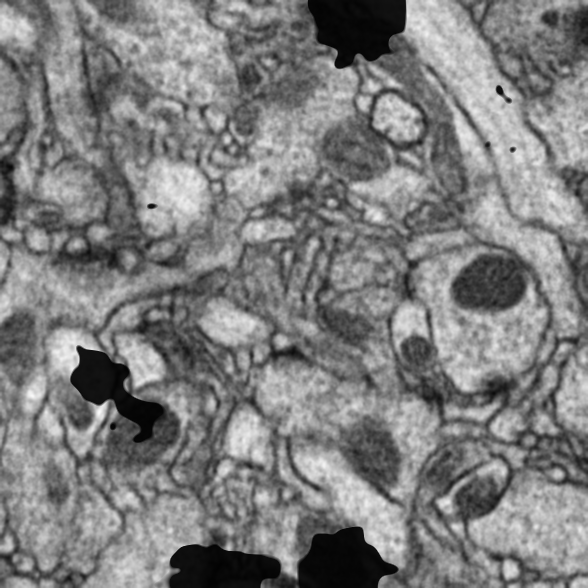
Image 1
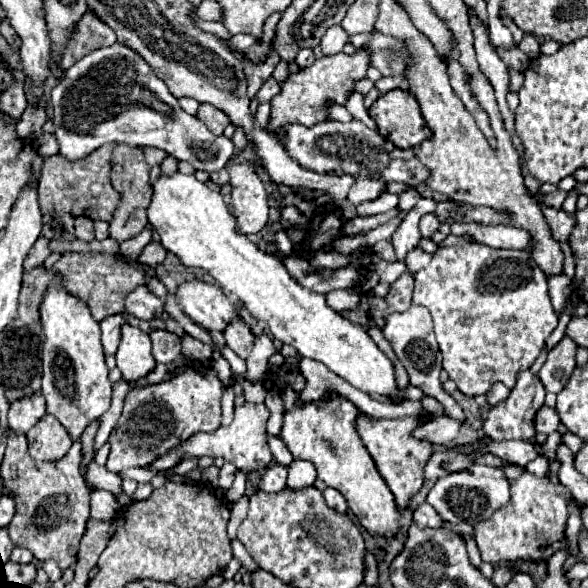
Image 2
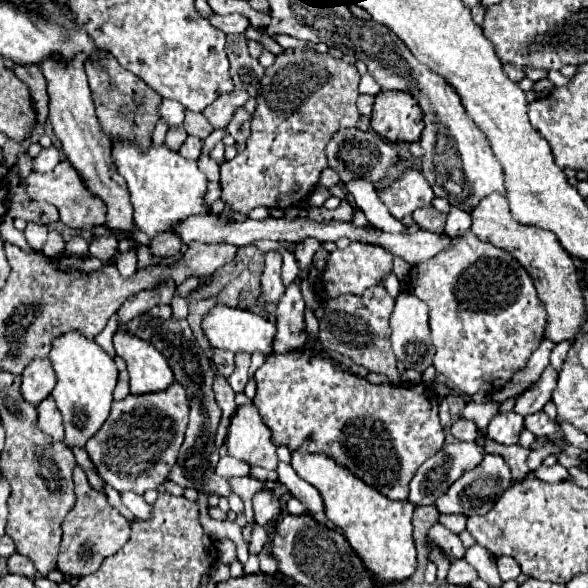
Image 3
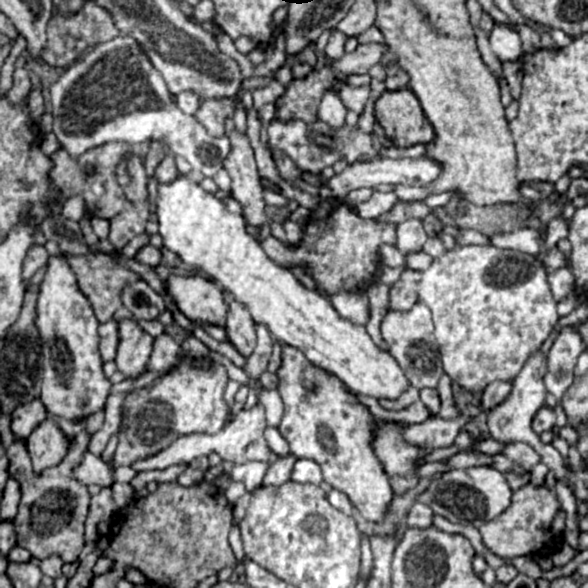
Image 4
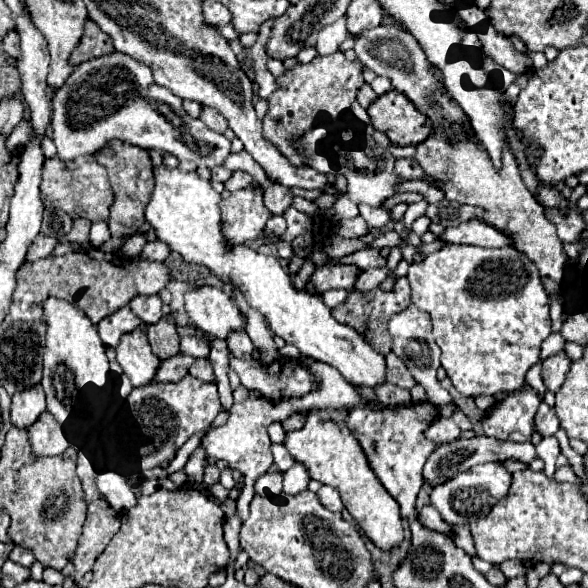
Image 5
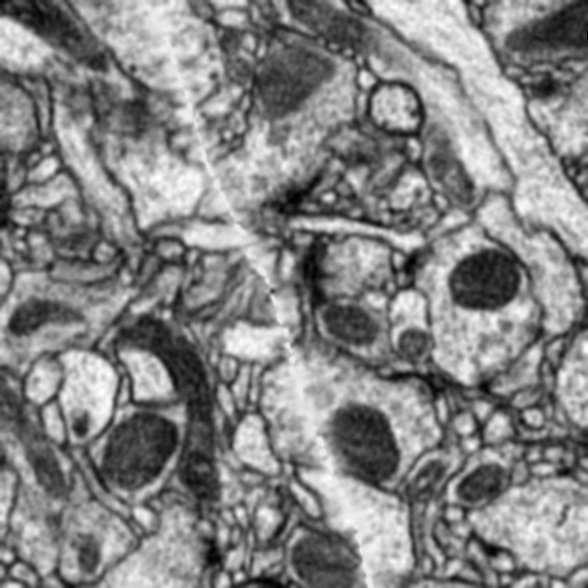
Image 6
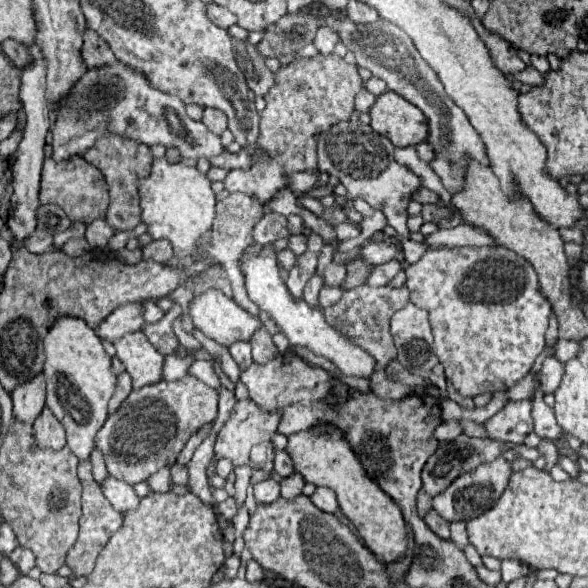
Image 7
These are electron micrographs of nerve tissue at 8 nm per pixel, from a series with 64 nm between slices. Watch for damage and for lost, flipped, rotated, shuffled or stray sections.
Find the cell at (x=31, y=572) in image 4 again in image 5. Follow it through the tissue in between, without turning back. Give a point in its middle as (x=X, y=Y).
(x=12, y=575)

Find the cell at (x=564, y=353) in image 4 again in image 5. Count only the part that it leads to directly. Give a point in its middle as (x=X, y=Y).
(x=555, y=369)

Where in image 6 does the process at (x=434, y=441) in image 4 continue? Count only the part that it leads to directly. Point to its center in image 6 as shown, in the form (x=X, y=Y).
(x=466, y=423)

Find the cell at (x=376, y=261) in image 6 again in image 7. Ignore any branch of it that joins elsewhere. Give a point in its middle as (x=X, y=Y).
(x=358, y=270)

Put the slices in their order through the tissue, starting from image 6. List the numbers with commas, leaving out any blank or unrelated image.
6, 3, 1, 7, 5, 2, 4

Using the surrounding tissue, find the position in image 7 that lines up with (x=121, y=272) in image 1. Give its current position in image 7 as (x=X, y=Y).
(x=121, y=272)

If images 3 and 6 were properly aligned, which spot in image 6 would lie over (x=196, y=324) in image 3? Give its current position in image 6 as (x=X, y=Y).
(x=198, y=330)

